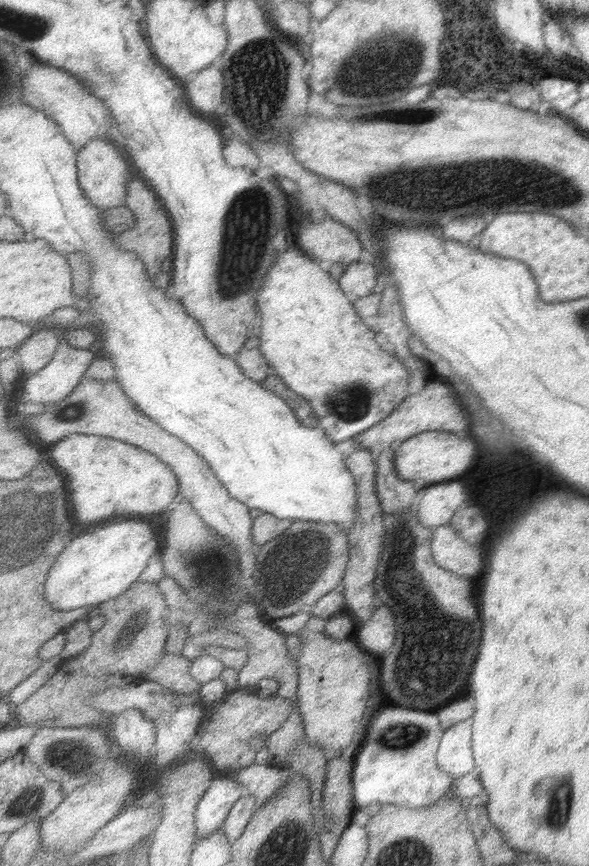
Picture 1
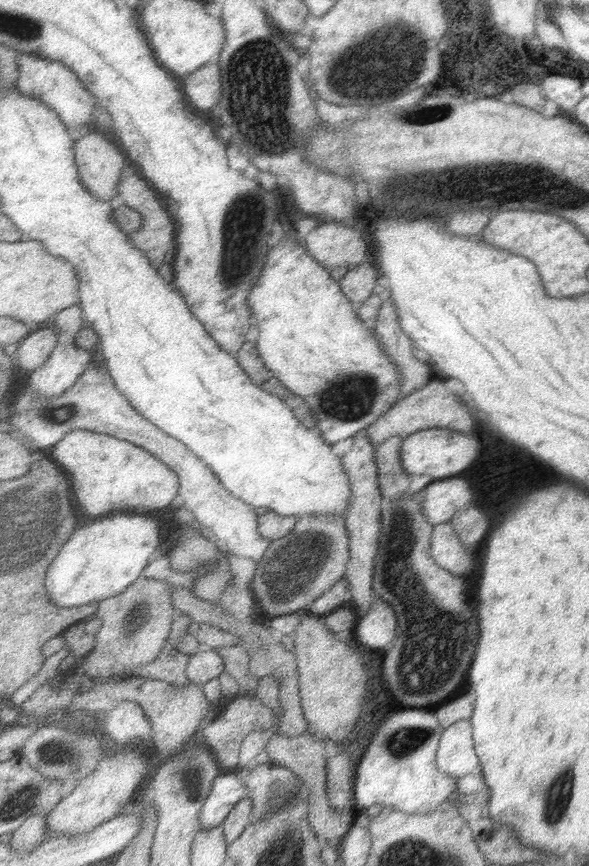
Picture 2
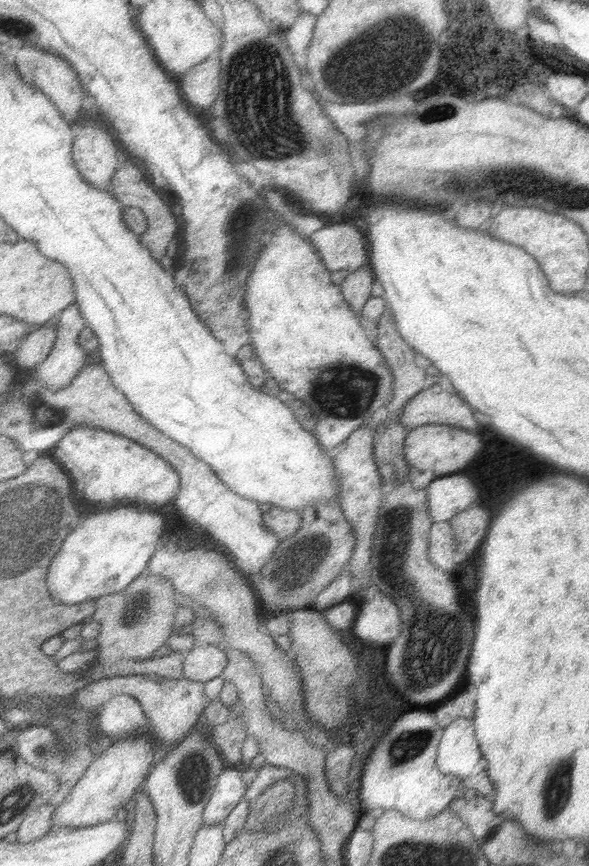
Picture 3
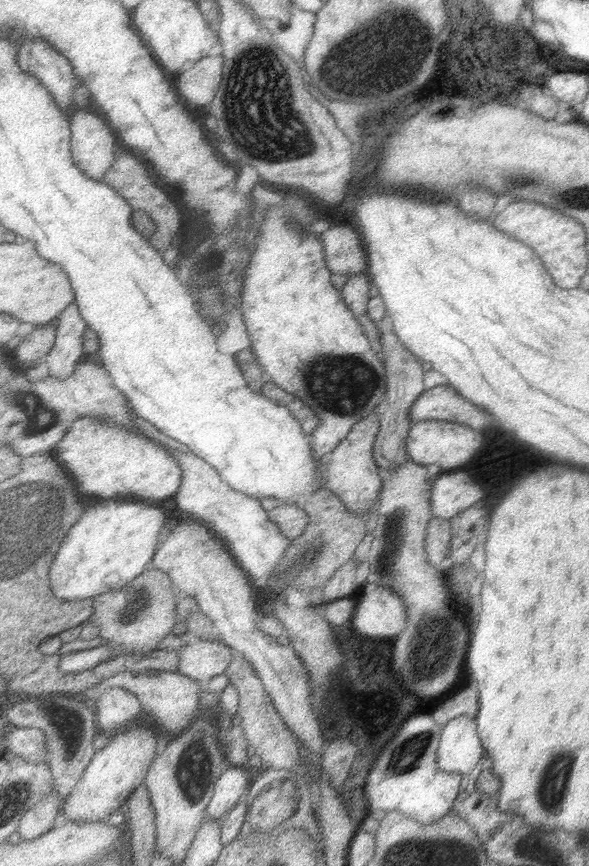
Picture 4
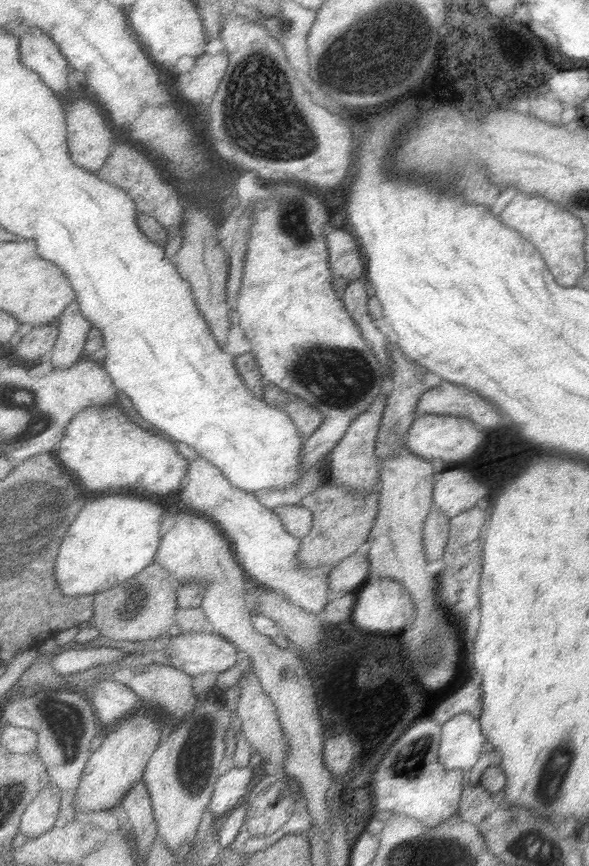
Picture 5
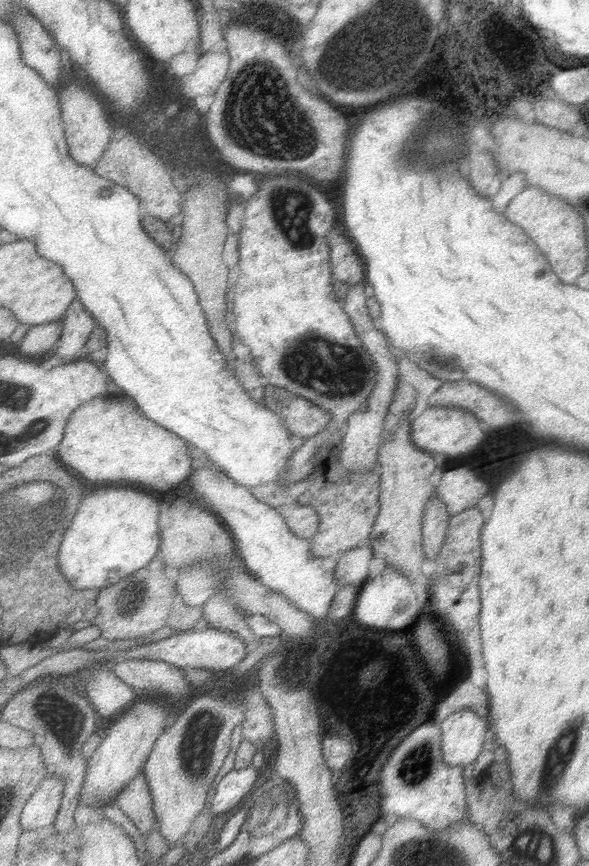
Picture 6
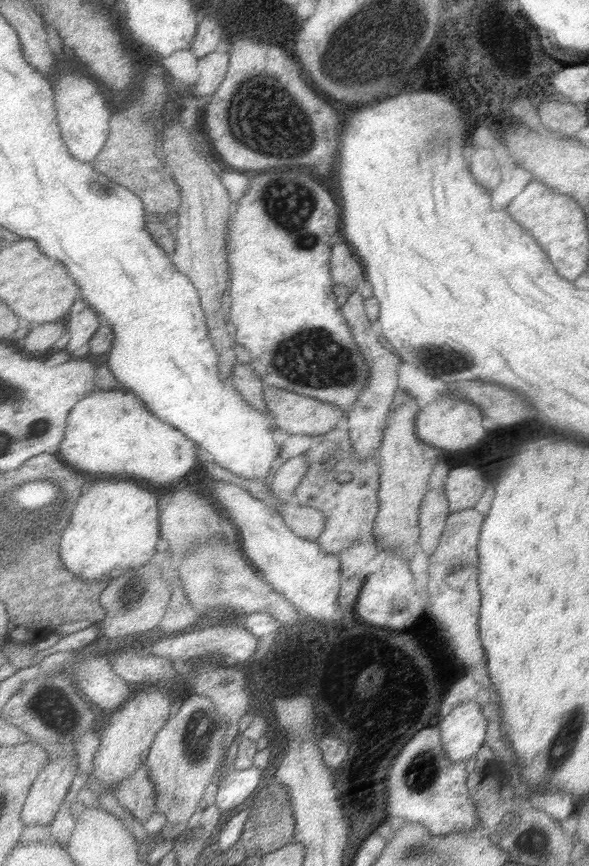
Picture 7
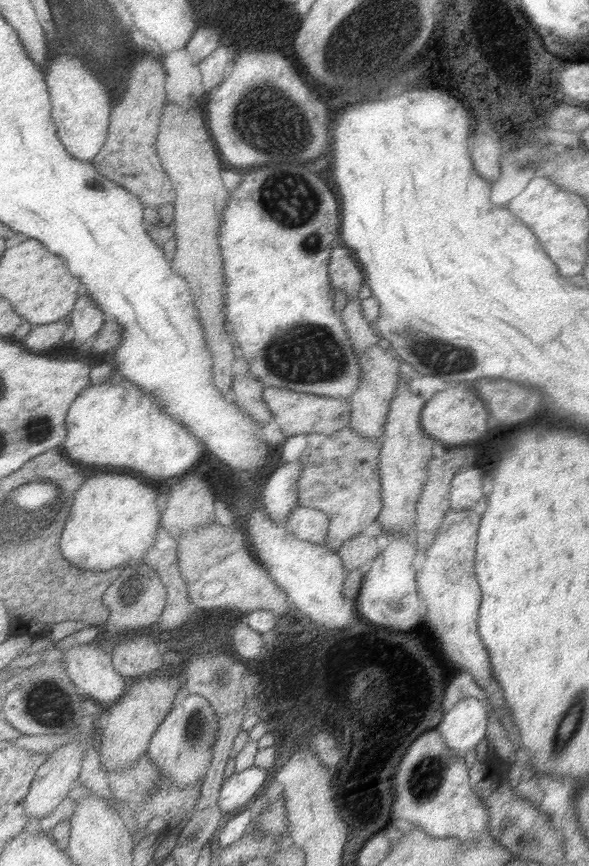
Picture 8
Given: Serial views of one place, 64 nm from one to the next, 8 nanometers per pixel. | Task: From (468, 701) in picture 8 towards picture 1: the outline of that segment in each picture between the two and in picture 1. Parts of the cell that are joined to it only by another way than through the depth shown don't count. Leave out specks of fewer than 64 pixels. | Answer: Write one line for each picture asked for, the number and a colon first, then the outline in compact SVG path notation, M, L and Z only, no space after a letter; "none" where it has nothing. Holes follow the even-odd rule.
1: M473 718L459 722L445 732L445 738L439 750L439 766L445 774L453 776L455 780L475 770L473 732L475 732Z
2: M461 720L445 730L439 748L439 768L443 774L457 780L473 776L479 770L479 754L475 752L473 720Z
3: M457 718L449 728L445 728L445 736L439 748L439 766L445 776L457 776L461 780L471 778L477 772L477 766L485 762L485 754L481 750L481 740L477 738L477 724L471 718Z
4: M459 716L451 720L449 726L445 726L439 750L441 770L469 776L485 756L487 748L479 732L477 718Z
5: M471 712L453 716L443 724L443 746L441 762L445 770L463 770L471 772L481 754L489 750L489 738L485 736L481 720Z
6: M475 708L461 710L449 716L443 724L443 750L445 762L451 766L473 764L477 756L489 748L489 726L485 718L479 718Z
7: M475 700L461 704L447 718L443 718L439 728L443 730L445 750L451 760L467 762L471 756L477 756L487 738L487 726L489 720L485 718L481 704Z

